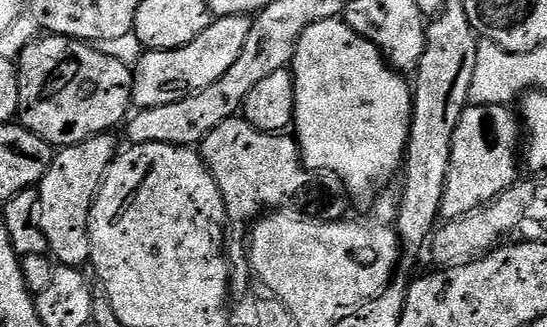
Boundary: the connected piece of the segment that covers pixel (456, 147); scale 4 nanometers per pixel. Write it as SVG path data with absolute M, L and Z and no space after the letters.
M469 105L465 108L451 143L451 167L441 200L441 217L445 221L457 221L511 188L519 179L517 161L519 165L522 145L523 125L510 106Z

